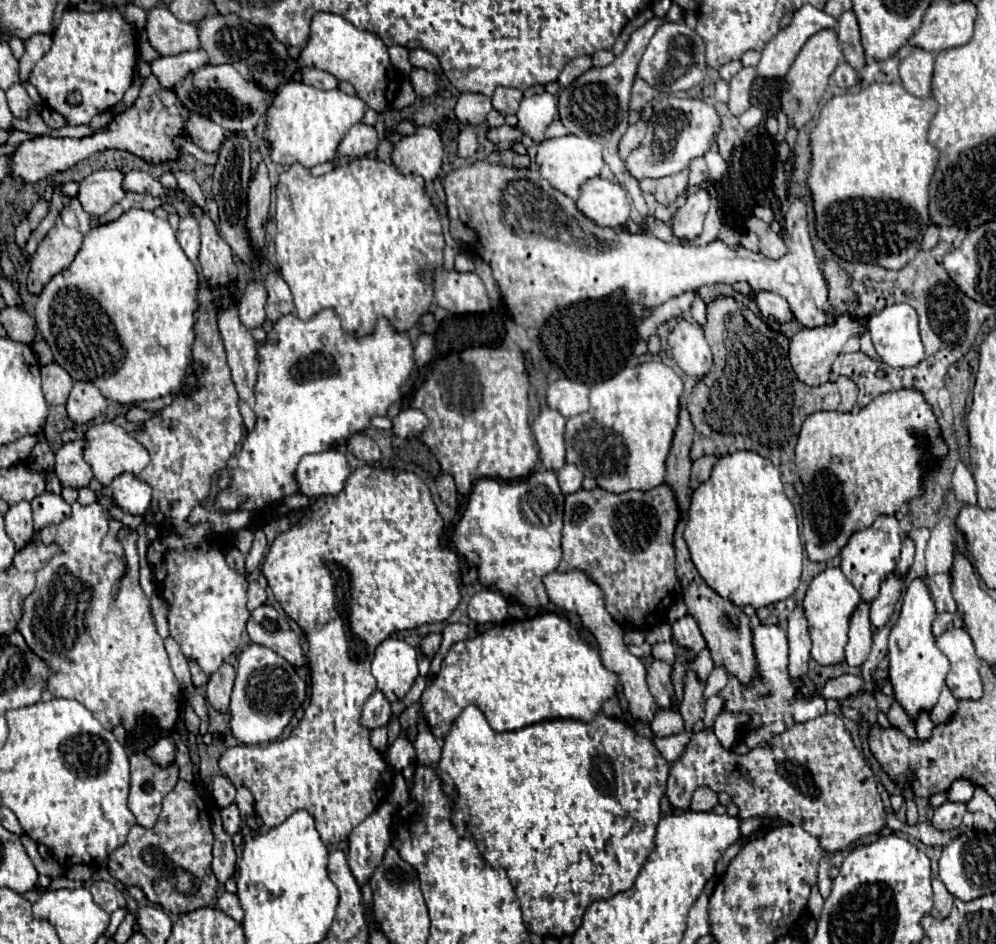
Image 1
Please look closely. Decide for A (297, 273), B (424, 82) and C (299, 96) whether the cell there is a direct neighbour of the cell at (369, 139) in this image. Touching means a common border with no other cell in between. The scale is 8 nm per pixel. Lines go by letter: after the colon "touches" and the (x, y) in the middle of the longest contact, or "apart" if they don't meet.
A: touches (360, 156)
B: apart
C: touches (345, 134)

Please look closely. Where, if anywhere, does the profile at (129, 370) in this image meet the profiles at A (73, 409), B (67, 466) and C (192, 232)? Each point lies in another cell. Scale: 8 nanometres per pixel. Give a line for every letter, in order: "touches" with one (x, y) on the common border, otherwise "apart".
A: touches (95, 387)
B: apart
C: touches (183, 250)

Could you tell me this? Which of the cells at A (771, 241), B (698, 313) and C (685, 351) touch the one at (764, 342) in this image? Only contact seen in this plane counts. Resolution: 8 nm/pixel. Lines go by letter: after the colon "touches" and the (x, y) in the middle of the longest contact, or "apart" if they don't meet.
A: apart
B: touches (706, 315)
C: touches (711, 353)

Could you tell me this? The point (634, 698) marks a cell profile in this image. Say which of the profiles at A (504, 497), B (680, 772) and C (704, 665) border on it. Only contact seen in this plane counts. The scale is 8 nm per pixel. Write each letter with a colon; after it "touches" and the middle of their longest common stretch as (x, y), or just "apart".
A: touches (543, 584)
B: apart
C: apart

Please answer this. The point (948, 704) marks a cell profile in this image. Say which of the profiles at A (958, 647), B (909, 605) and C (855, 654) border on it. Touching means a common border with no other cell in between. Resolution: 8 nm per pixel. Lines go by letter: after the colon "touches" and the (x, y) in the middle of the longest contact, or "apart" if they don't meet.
A: touches (951, 692)
B: touches (937, 699)
C: apart

